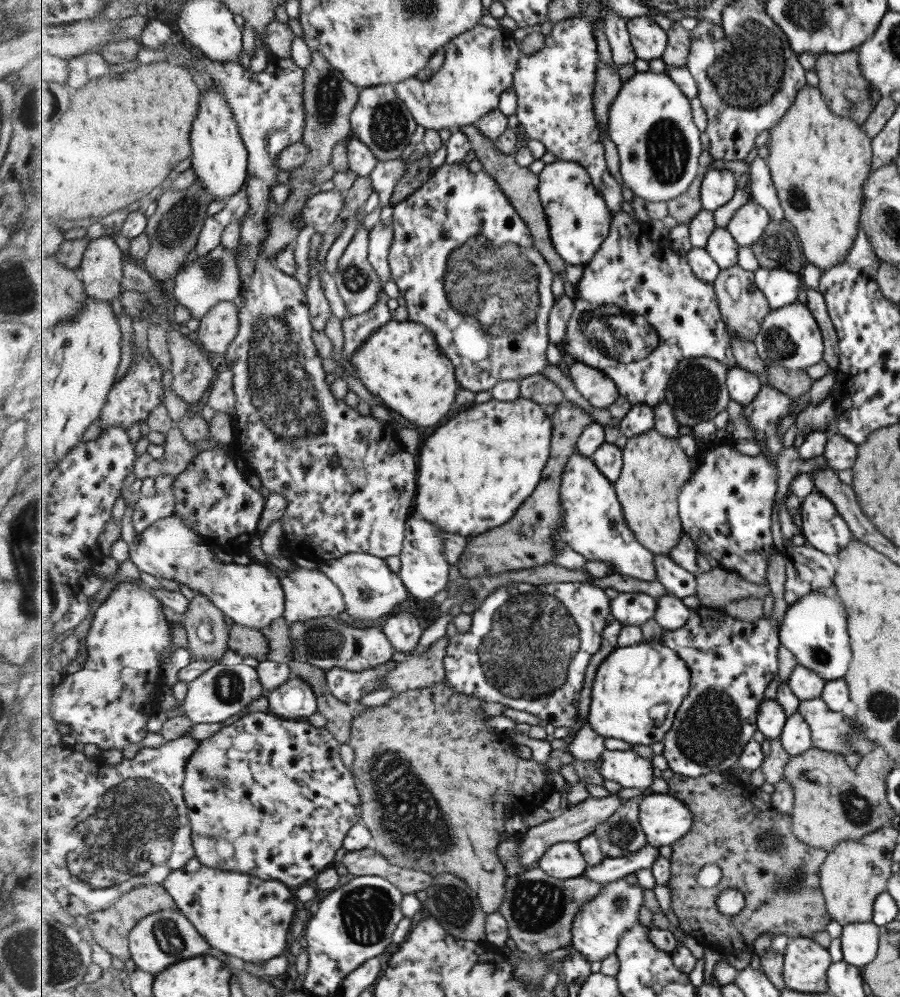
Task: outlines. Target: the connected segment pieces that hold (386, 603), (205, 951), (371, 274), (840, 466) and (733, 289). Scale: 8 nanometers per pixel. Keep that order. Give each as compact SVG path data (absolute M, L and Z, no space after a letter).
M350 552L341 558L320 563L318 567L343 592L346 600L345 616L353 622L361 624L363 620L379 620L379 616L393 615L405 608L408 589L400 574L395 574L383 557L368 552Z
M159 910L142 918L133 928L130 939L131 955L141 971L150 973L156 978L168 967L183 960L195 959L197 956L211 955L223 961L232 971L237 962L234 958L225 955L222 951L213 949L207 940L198 932L191 920L181 910Z
M361 225L350 242L347 251L339 261L337 273L335 273L336 283L341 298L351 312L351 315L364 315L368 313L378 302L379 293L383 291L382 277L375 272L374 265L370 260L370 232Z
M838 431L827 435L826 442L820 455L826 461L826 466L836 473L849 470L856 458L856 445Z
M738 264L720 271L717 280L713 282L718 293L719 306L722 309L723 320L726 321L728 330L741 336L743 340L755 340L762 331L763 323L771 314L769 299L755 282L755 273L748 271Z

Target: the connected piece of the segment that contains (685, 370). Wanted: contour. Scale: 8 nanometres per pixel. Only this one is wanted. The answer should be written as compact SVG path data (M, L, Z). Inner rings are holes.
M709 356L685 358L683 362L679 362L665 390L665 400L673 407L679 424L691 428L703 420L713 420L719 412L729 408L732 396L727 386L727 372L727 365Z

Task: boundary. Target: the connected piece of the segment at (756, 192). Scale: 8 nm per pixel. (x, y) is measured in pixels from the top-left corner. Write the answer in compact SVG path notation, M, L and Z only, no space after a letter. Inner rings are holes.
M756 157L749 166L748 193L751 201L759 203L769 211L772 221L785 221L785 211L771 176L766 158Z

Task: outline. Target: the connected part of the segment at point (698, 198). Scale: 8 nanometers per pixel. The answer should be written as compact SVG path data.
M703 167L698 174L698 178L691 183L687 192L670 200L668 203L670 216L675 218L680 225L688 225L692 218L695 218L704 209L702 203L702 182L707 171L707 167Z

